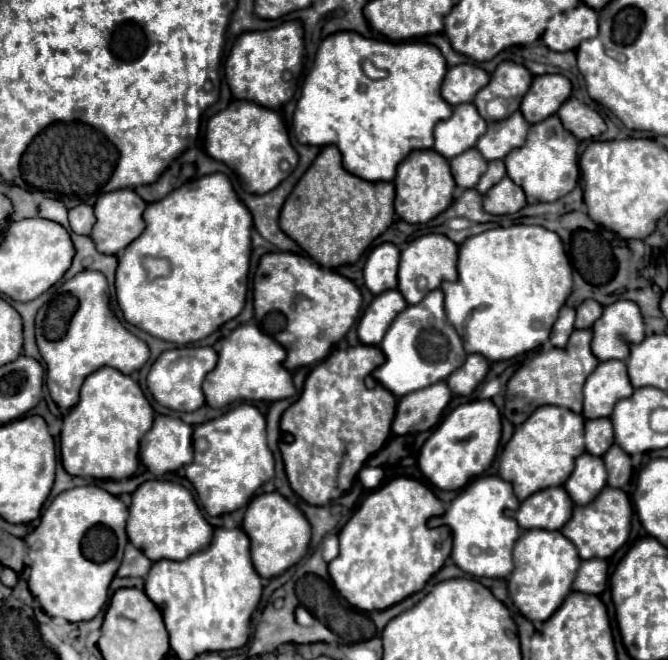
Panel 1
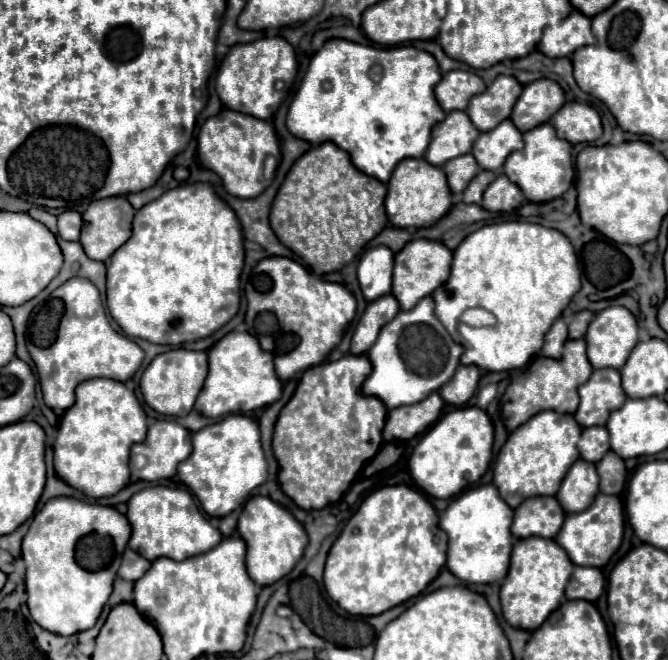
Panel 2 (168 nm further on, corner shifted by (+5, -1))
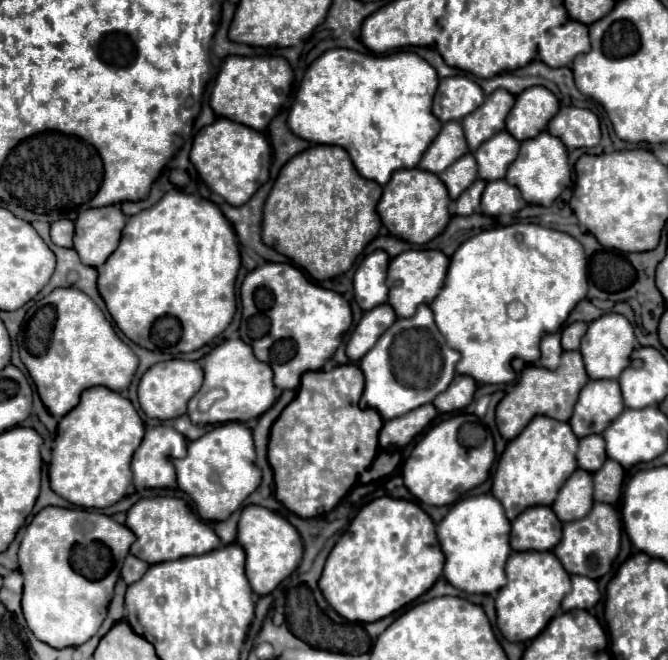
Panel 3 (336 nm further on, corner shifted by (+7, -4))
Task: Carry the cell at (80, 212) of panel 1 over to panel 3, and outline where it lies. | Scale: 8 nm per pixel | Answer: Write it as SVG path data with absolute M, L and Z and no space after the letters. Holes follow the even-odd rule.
M58 219L58 221L54 221L52 229L50 229L50 237L60 247L72 247L74 223L70 219Z

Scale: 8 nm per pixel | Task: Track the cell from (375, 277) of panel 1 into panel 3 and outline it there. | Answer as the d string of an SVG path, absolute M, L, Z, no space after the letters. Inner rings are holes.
M374 251L368 257L362 259L354 273L354 297L356 303L368 311L374 309L374 305L382 305L382 301L388 299L388 287L386 287L386 269L388 269L390 257L386 251Z

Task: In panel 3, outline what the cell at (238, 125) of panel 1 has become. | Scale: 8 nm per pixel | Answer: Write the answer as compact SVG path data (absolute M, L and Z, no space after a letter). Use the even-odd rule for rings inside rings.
M224 117L198 131L190 151L190 161L198 169L200 177L230 205L244 205L269 180L270 160L271 147L264 133Z

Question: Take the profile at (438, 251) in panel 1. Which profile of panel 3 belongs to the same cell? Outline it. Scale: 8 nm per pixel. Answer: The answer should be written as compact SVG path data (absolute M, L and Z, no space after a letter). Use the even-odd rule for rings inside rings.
M410 249L400 253L390 261L388 269L388 303L394 307L398 317L412 317L420 303L430 303L444 287L446 269L448 269L448 257L442 251L434 249Z

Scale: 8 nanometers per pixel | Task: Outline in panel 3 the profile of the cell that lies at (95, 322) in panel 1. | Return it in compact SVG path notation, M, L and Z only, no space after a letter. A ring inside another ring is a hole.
M76 287L56 289L42 301L44 305L56 307L50 347L42 357L34 357L22 347L20 357L28 367L46 409L54 417L66 415L70 409L74 409L74 405L78 405L80 393L92 385L104 385L118 393L126 391L138 367L138 357L134 355L132 359L132 349L114 333L100 307Z

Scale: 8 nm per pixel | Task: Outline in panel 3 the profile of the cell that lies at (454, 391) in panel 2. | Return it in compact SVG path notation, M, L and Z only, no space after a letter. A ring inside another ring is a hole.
M456 375L454 381L448 385L446 391L442 391L436 399L434 399L434 407L442 413L452 413L452 411L460 411L464 409L476 391L476 381L472 377L466 375Z

